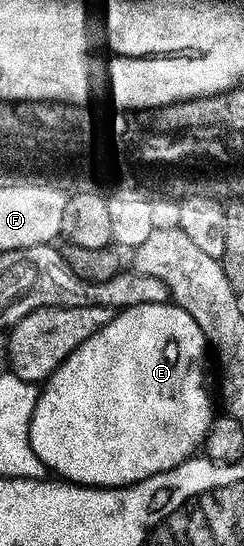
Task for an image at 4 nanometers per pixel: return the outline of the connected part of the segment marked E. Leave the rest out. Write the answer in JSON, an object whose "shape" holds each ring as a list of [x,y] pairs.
{"shape":[[[173,302],[136,306],[119,311],[110,324],[104,326],[104,330],[88,338],[88,342],[84,342],[80,350],[73,352],[46,381],[38,397],[38,405],[30,427],[32,450],[55,477],[71,484],[80,484],[83,488],[128,488],[131,484],[138,484],[141,480],[158,476],[162,472],[171,472],[181,464],[187,464],[199,455],[216,416],[216,411],[214,412],[213,406],[210,405],[210,392],[206,389],[206,350],[208,352],[204,330],[197,325],[191,314]]]}

